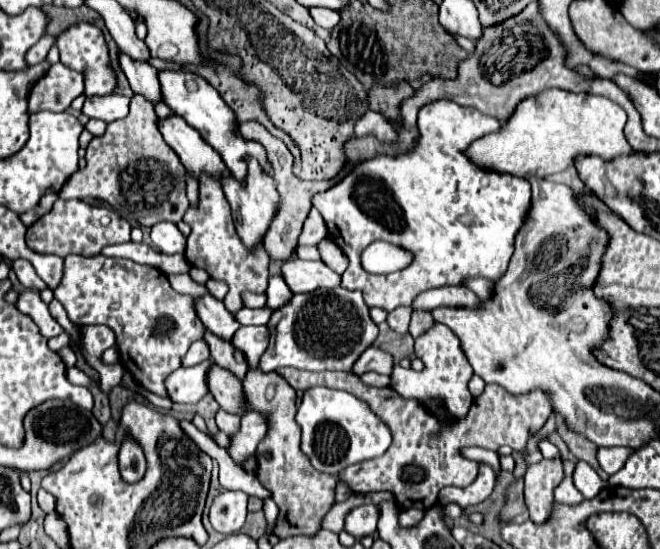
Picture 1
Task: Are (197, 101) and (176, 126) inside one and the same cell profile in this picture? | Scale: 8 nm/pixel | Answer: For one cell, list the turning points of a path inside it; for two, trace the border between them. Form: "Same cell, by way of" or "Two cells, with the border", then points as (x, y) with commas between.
Two cells, with the border (174, 114), (183, 117), (191, 127), (199, 131), (203, 139), (209, 145), (212, 145), (215, 151), (219, 152), (229, 173)

